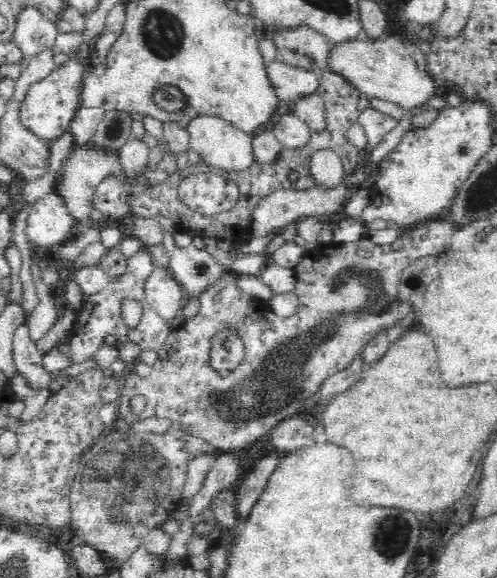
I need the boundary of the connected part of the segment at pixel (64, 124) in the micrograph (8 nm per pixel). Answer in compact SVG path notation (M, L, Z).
M89 48L70 55L67 62L56 66L45 79L32 81L28 94L21 101L18 116L19 122L36 137L54 142L61 135L70 132L69 125L80 106L84 79L94 62Z

